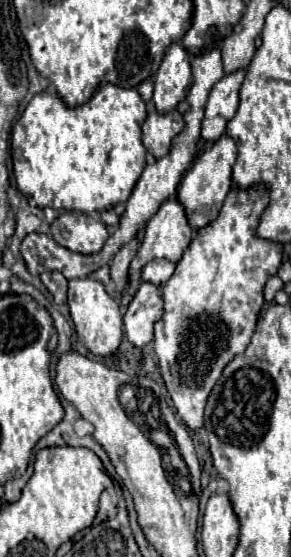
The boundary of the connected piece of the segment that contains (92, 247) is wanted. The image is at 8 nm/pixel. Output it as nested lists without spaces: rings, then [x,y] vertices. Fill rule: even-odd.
[[[62,212],[52,222],[50,234],[60,246],[80,254],[96,254],[108,240],[108,230],[98,214],[82,212]]]

